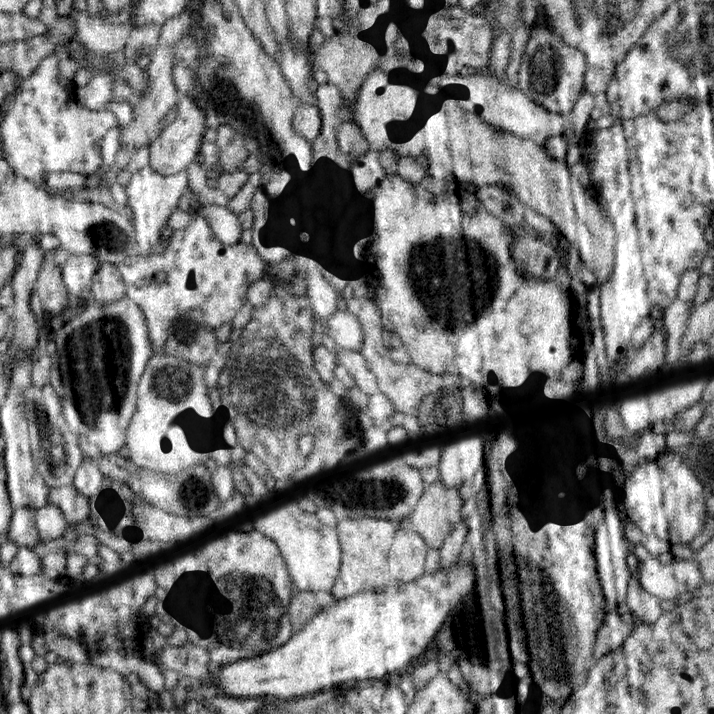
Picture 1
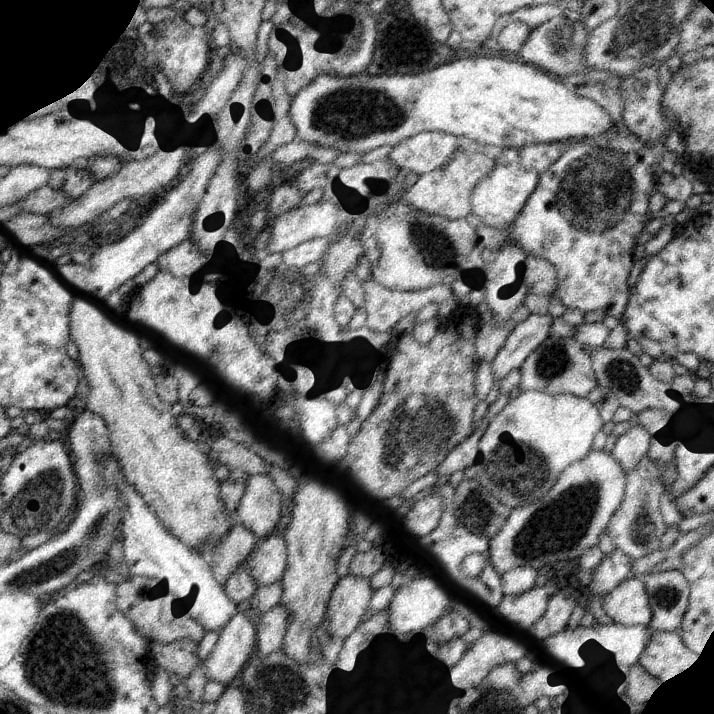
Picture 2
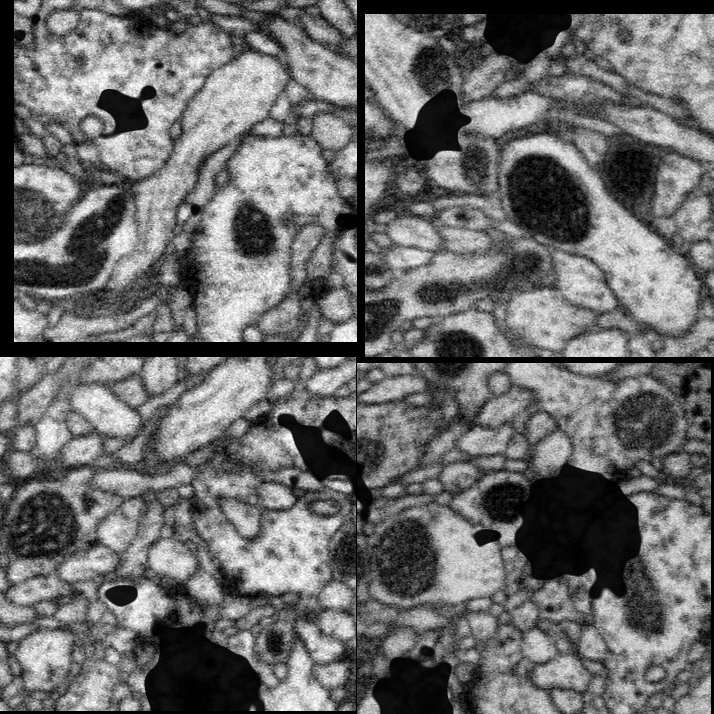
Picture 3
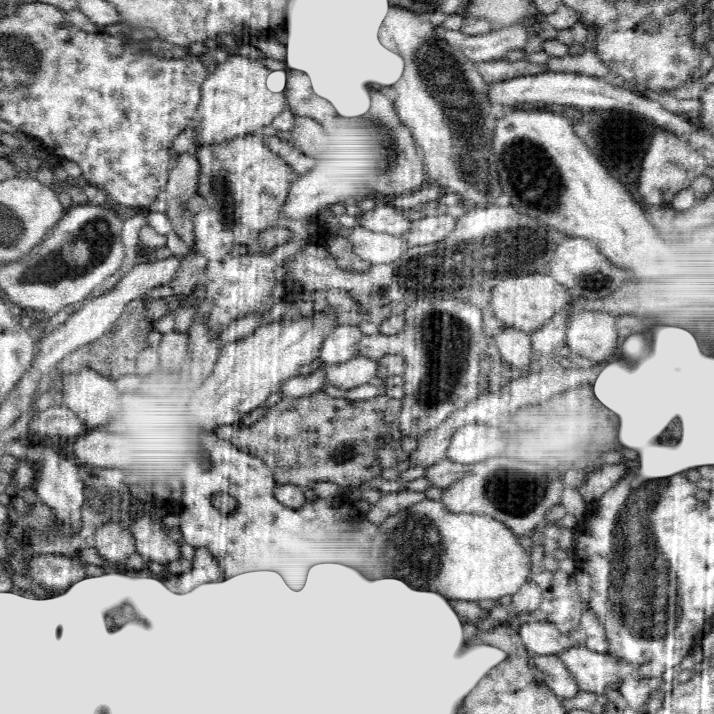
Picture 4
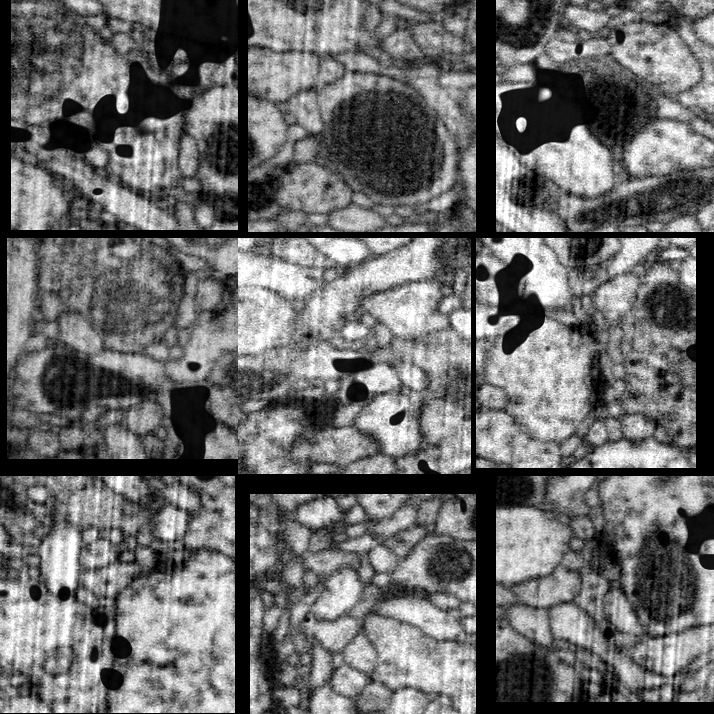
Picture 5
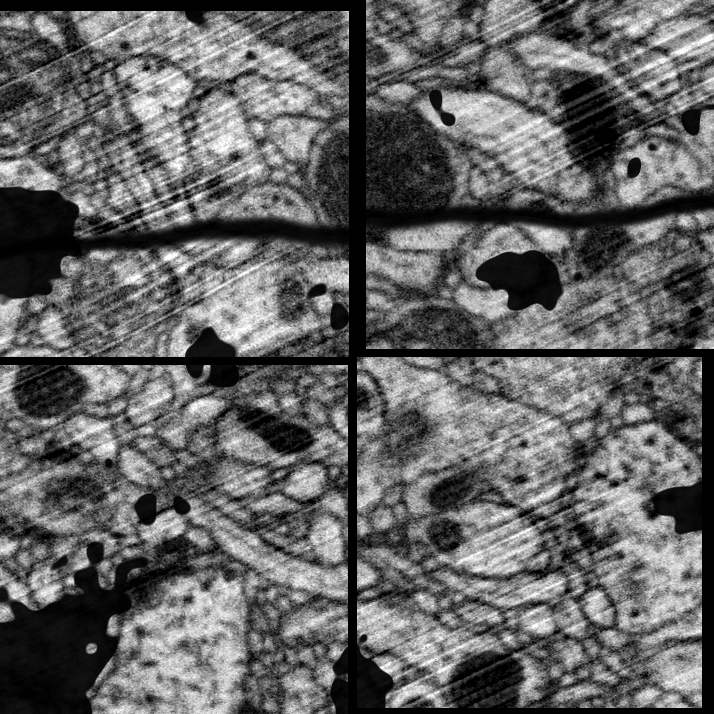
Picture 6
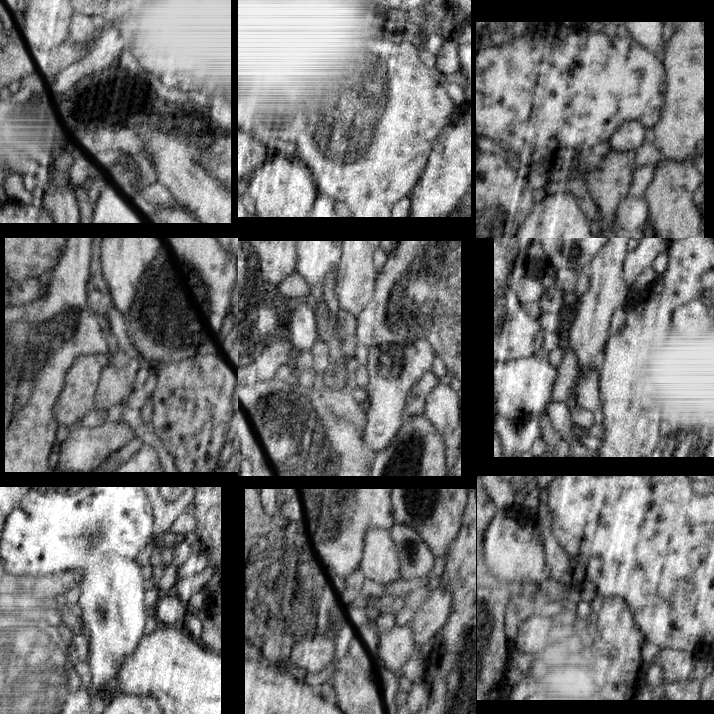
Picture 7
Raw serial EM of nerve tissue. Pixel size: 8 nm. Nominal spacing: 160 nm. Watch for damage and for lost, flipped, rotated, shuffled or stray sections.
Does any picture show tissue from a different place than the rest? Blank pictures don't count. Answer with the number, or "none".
none

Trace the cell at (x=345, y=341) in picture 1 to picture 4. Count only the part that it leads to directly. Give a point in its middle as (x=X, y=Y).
(x=343, y=345)

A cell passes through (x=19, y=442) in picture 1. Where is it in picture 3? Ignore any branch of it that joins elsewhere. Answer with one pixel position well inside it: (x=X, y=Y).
(x=567, y=671)

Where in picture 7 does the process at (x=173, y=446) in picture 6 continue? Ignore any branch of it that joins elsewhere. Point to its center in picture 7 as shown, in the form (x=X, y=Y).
(x=415, y=559)

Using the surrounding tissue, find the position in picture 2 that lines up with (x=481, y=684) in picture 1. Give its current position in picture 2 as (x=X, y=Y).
(x=434, y=7)

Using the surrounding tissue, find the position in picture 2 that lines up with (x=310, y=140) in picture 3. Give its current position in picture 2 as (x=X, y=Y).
(x=157, y=279)

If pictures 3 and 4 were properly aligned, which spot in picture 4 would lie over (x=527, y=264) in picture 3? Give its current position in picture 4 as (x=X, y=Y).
(x=520, y=251)

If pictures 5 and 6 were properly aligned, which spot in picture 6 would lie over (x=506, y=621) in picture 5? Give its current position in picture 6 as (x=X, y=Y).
(x=473, y=621)

